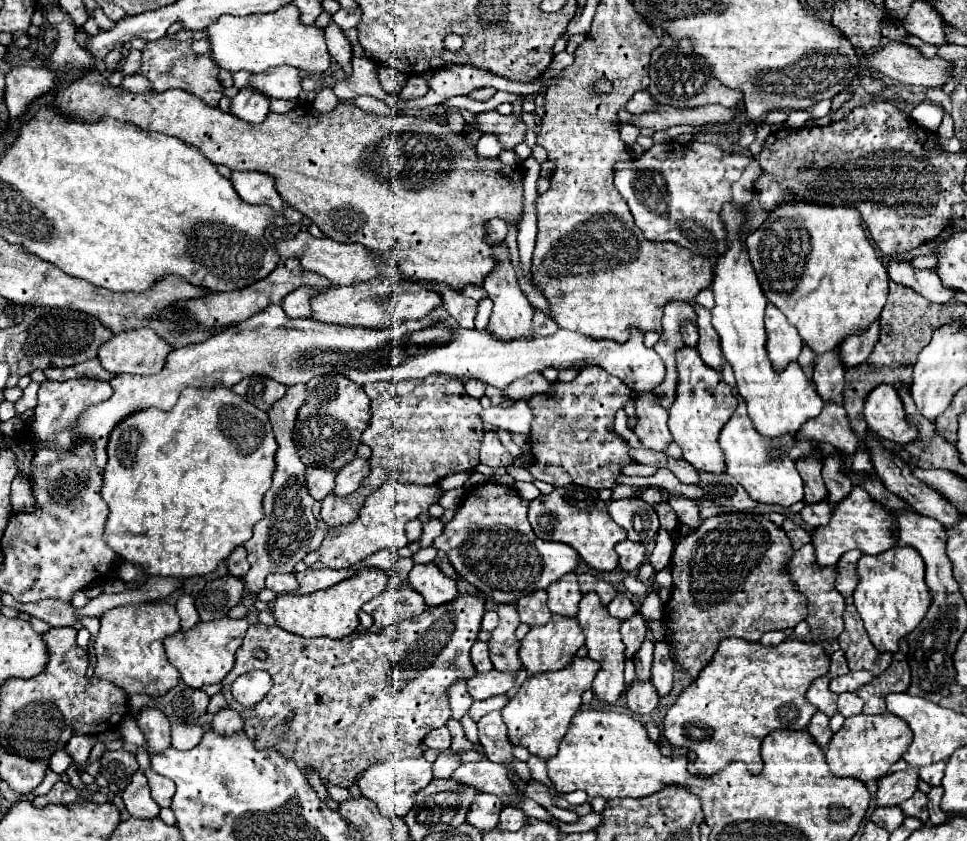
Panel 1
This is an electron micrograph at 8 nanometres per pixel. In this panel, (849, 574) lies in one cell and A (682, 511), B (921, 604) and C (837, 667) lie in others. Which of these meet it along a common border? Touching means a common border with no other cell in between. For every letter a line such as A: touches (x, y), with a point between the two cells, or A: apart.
A: apart
B: touches (856, 574)
C: apart

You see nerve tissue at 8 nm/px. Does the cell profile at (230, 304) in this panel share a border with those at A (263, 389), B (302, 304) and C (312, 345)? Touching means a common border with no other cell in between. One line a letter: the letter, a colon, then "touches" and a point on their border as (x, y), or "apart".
A: apart
B: touches (298, 288)
C: touches (252, 315)

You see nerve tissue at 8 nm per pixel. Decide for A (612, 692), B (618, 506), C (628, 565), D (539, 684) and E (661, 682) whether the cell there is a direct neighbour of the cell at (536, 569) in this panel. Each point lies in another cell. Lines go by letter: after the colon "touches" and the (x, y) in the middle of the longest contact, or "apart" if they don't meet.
A: apart
B: apart
C: apart
D: apart
E: apart

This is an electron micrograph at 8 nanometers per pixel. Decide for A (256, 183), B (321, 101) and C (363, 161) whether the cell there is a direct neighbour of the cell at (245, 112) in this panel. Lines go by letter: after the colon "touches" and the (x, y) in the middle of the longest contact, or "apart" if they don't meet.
A: apart
B: apart
C: touches (247, 121)

